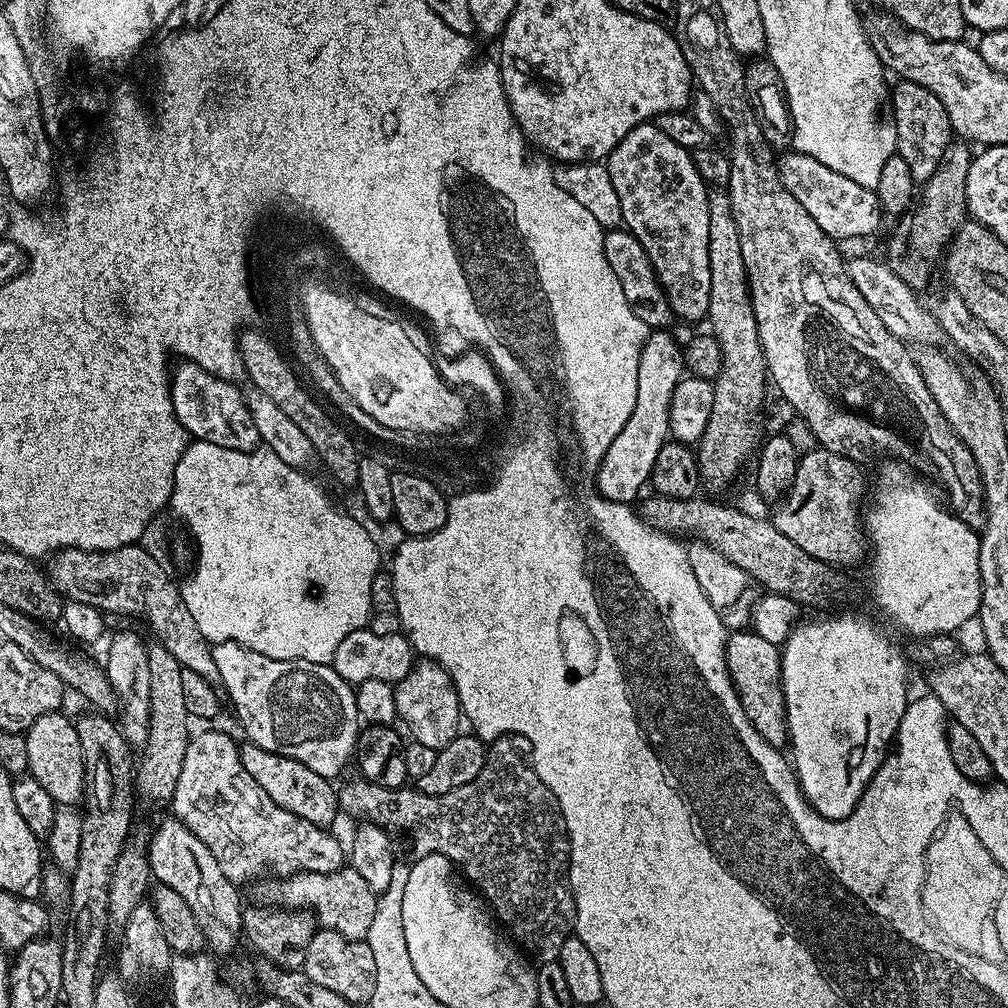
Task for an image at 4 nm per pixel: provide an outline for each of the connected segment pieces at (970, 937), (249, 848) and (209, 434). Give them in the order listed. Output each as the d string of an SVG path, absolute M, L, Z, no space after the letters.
M948 814L936 835L928 843L928 855L924 858L924 885L920 891L920 906L932 912L933 919L964 948L975 949L980 945L980 928L983 928L984 912L997 907L1000 883L1006 874L994 862L994 858L982 846L978 834L962 814Z
M200 732L189 739L186 746L186 758L182 758L182 774L178 774L178 786L174 786L174 798L170 801L175 819L181 820L192 833L218 858L218 866L222 866L222 874L230 878L233 884L243 885L243 880L255 881L269 873L283 878L294 872L313 872L314 874L330 874L345 867L346 852L331 836L331 831L319 828L309 820L290 814L290 810L282 810L250 774L246 774L246 766L242 766L240 749L237 741L232 741L224 732Z
M180 362L170 372L170 395L174 414L187 430L192 440L214 442L214 446L226 446L226 450L255 452L260 444L258 426L250 418L245 393L236 389L231 380L212 376L197 364Z

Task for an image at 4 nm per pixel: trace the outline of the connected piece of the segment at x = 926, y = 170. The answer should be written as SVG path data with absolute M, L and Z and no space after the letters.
M897 79L895 83L896 85L893 88L891 85L890 88L890 100L892 96L890 122L896 128L896 150L910 166L910 174L913 175L914 180L926 182L932 177L934 170L938 170L940 159L946 154L949 144L953 143L952 124L948 121L948 115L942 106L942 102L938 102L938 98L934 98L934 94L930 94L930 90L926 90L926 86L918 86L918 82L901 79Z

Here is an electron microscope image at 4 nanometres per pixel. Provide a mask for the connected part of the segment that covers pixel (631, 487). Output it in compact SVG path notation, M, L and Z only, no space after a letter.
M668 330L649 331L642 346L642 354L638 358L638 398L634 414L630 414L626 426L622 426L618 438L610 442L610 450L606 450L604 461L596 475L596 488L606 499L631 505L644 492L644 484L646 488L651 481L658 450L662 450L662 446L669 443L670 398L674 398L674 386L678 386L678 382L685 375L681 341L676 341Z

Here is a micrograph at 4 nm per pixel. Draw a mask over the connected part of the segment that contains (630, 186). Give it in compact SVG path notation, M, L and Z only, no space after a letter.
M649 122L640 124L634 130L630 130L630 134L626 134L626 138L622 138L622 142L618 142L616 149L606 157L606 163L610 174L610 182L614 182L614 191L618 193L618 202L622 202L623 227L634 238L638 238L642 250L650 258L656 281L660 283L660 288L663 290L665 298L668 299L669 309L675 315L677 312L684 320L703 321L707 317L708 307L710 306L710 250L708 249L710 246L710 210L708 209L710 188L698 174L698 170L692 161L691 151L678 146L678 142L674 142L674 138L666 138L666 134L662 134L662 130L658 130L655 123Z

